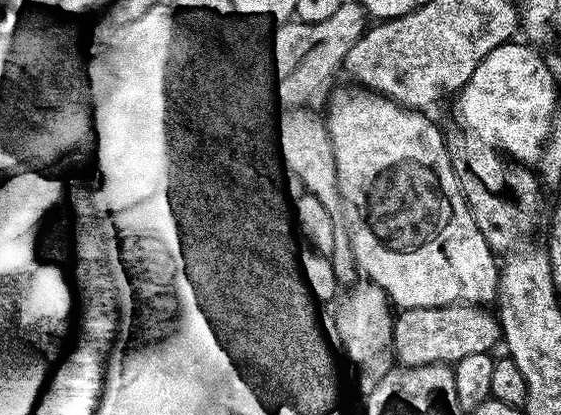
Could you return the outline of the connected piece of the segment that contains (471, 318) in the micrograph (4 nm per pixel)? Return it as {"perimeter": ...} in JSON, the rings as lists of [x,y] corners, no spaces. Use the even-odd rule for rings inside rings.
{"perimeter":[[[476,304],[406,309],[396,317],[396,359],[404,367],[456,364],[468,355],[490,353],[502,341],[500,319],[490,309]]]}

